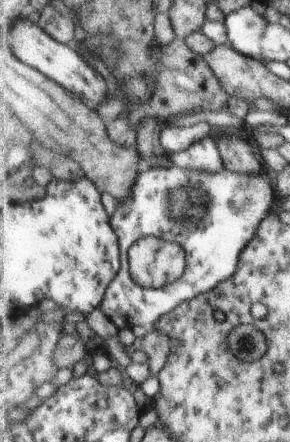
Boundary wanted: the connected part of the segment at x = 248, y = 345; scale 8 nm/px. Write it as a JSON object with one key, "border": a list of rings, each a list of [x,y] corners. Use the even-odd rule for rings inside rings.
{"border":[[[240,324],[229,337],[232,351],[244,361],[258,361],[268,351],[267,335],[254,324]]]}

